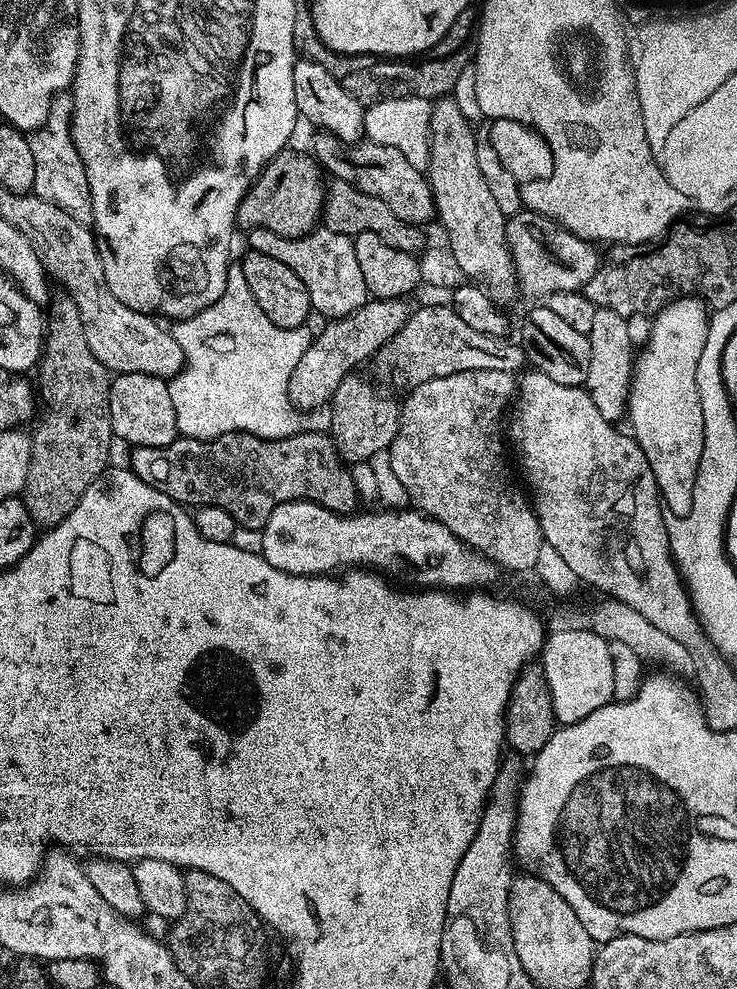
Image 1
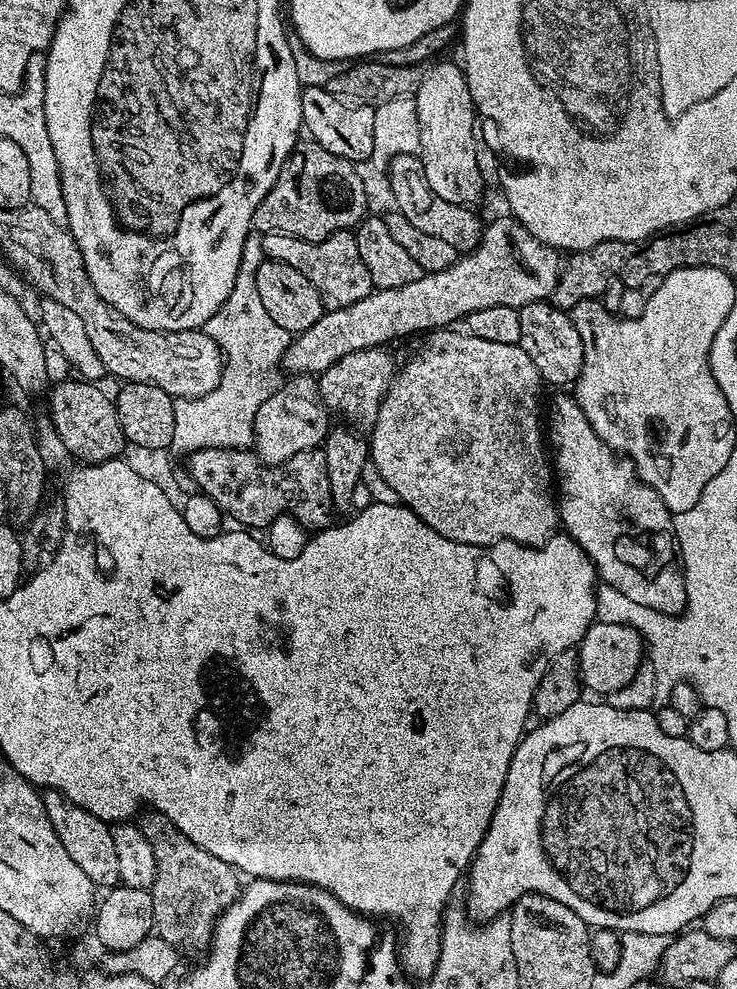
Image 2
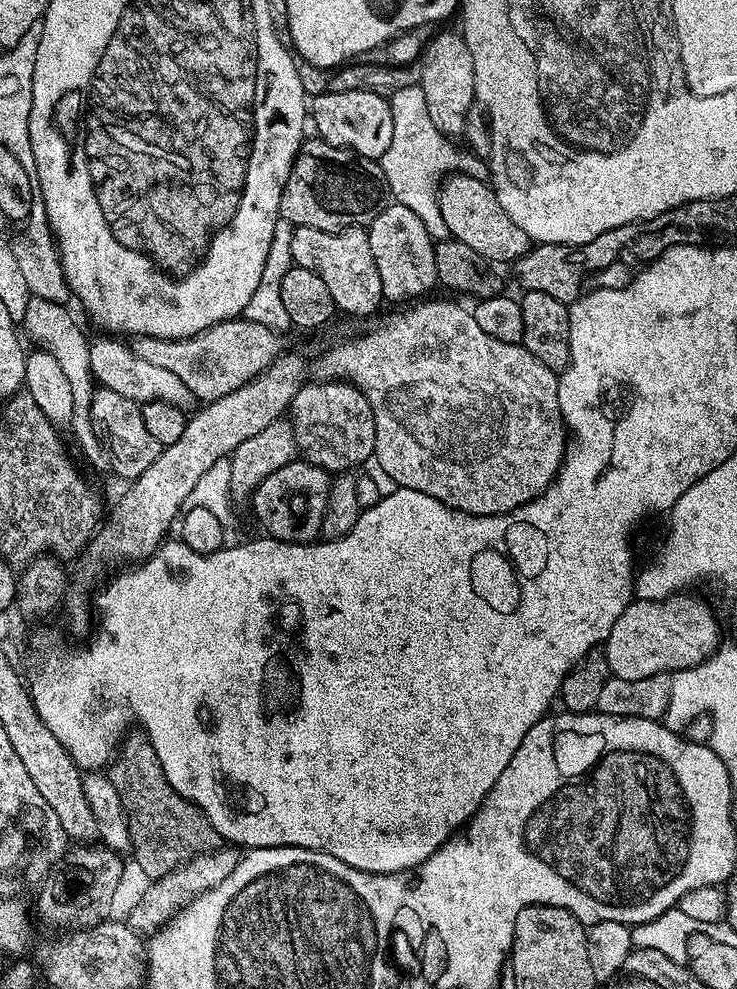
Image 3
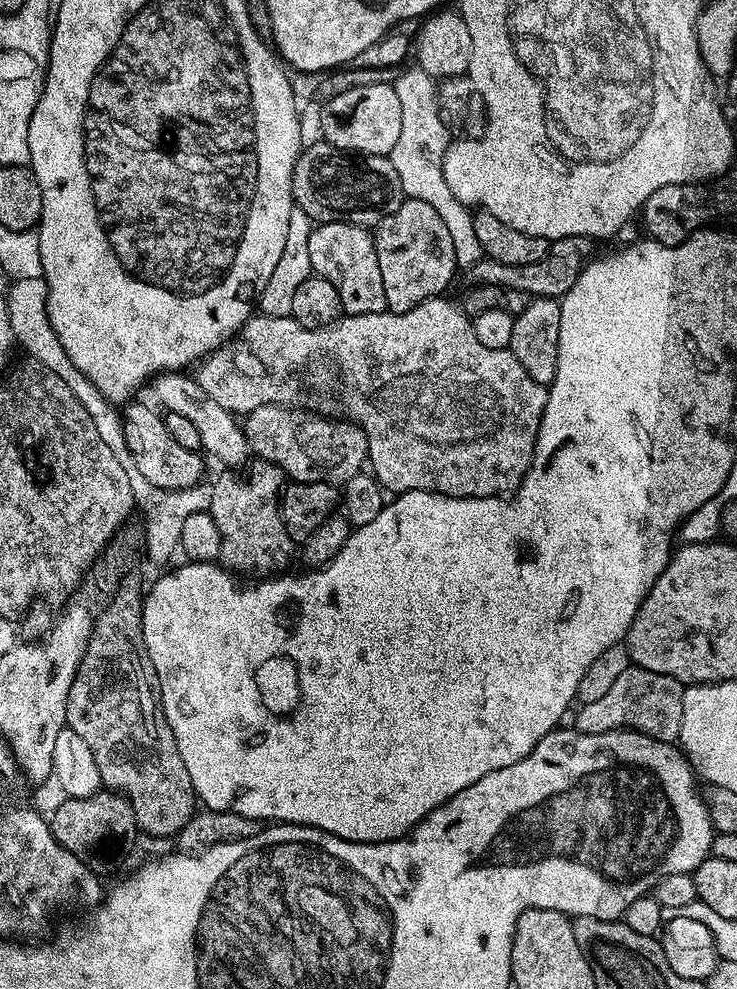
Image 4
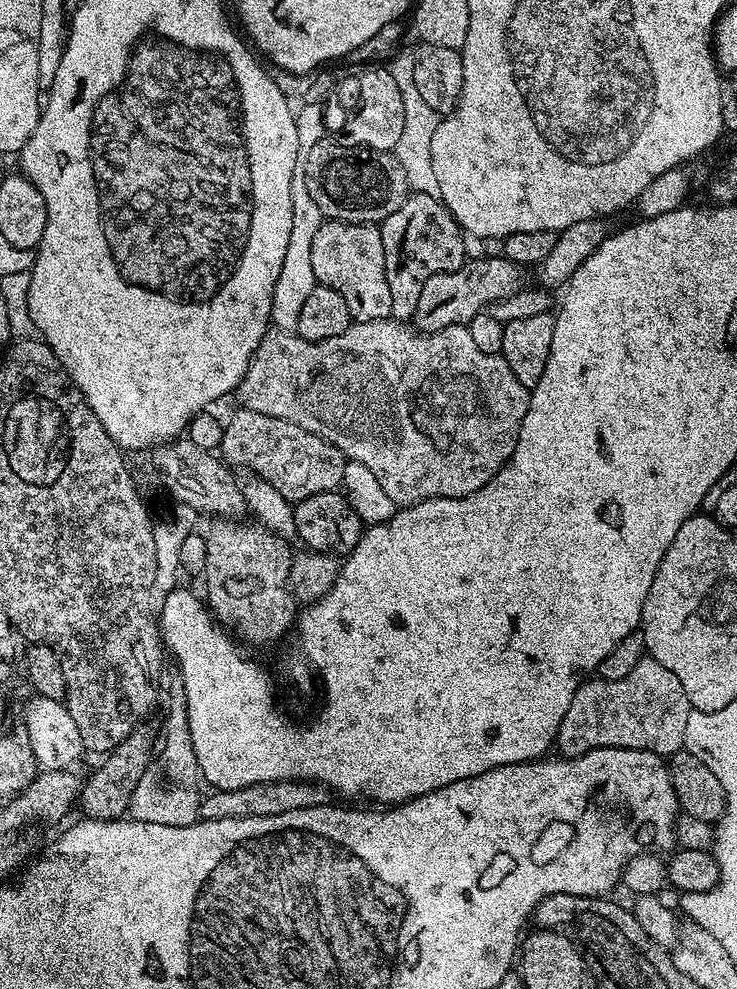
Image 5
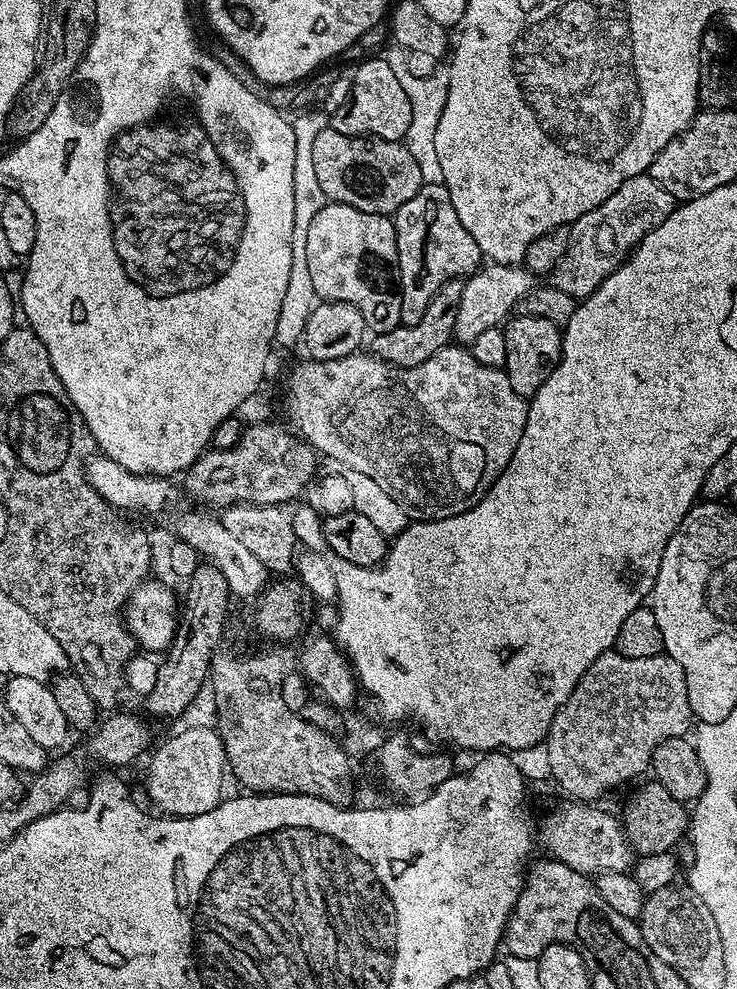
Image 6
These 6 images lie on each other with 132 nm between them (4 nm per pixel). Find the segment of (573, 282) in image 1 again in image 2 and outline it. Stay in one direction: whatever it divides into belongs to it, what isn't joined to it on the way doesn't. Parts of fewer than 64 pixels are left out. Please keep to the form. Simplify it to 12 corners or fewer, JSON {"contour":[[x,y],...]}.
{"contour":[[503,214],[446,270],[333,308],[283,371],[547,301],[562,256]]}

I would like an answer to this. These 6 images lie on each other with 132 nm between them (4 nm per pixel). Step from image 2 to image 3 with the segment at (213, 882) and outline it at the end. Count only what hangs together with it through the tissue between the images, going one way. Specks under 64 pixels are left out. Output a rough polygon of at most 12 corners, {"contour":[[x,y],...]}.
{"contour":[[143,735],[106,775],[153,881],[219,849],[218,830],[170,786]]}

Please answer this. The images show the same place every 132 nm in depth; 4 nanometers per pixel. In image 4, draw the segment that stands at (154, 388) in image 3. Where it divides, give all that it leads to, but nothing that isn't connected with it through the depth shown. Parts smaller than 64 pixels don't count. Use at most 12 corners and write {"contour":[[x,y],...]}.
{"contour":[[177,370],[155,377],[165,413],[194,422],[203,451],[228,470],[250,449],[241,421]]}

